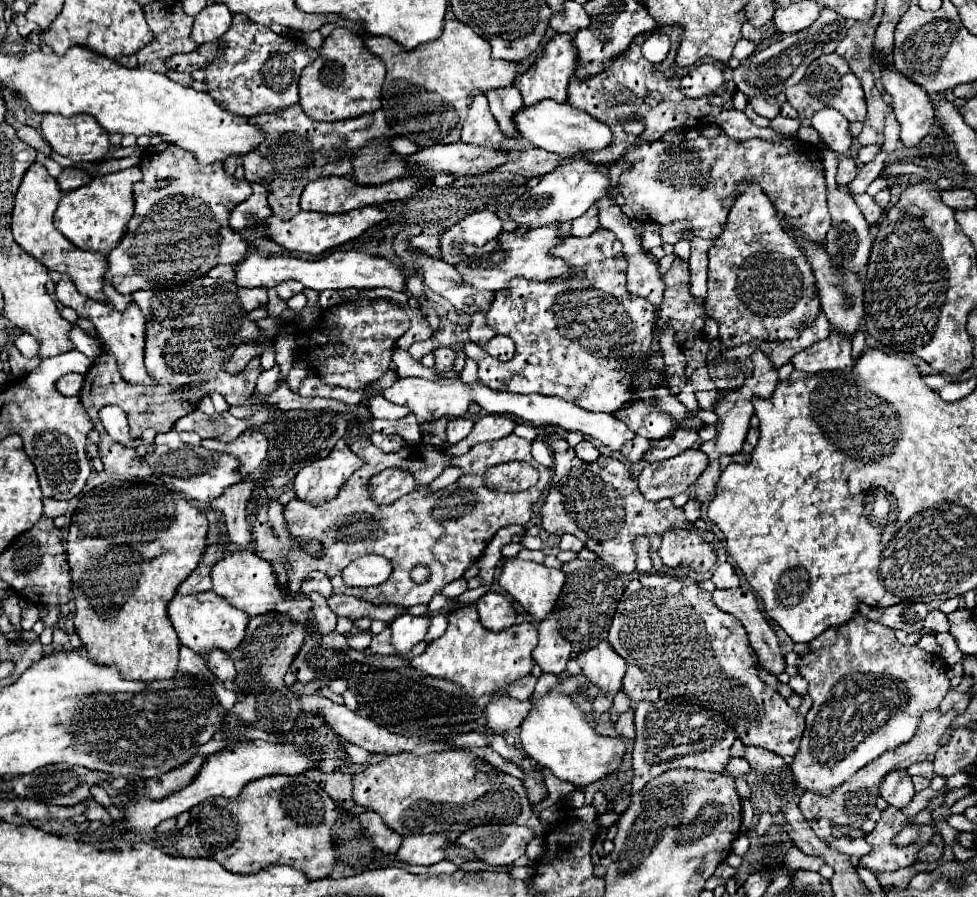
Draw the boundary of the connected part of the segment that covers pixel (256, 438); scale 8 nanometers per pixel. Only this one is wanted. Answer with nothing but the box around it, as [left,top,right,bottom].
[201,430,269,474]

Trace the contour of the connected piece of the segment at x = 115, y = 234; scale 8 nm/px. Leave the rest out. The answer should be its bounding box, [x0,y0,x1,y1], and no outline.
[53,166,141,254]

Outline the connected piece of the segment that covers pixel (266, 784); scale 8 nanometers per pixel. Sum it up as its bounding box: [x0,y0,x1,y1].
[175,776,337,878]

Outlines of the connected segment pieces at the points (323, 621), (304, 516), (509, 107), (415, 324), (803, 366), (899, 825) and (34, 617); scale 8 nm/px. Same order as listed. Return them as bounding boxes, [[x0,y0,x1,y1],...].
[[307,592,337,634],[285,434,551,608],[485,86,523,136],[397,304,433,350],[791,330,853,374],[859,806,935,872],[21,606,40,630]]

